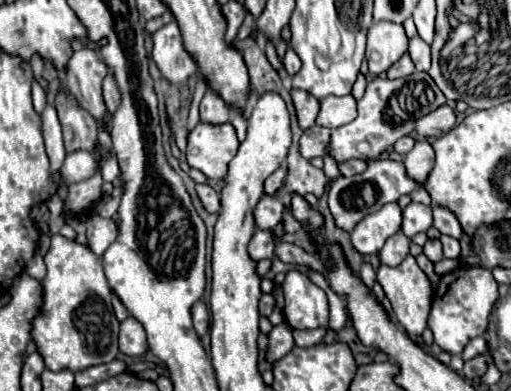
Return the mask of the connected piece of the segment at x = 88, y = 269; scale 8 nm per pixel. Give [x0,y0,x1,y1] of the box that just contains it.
[30,194,118,372]

